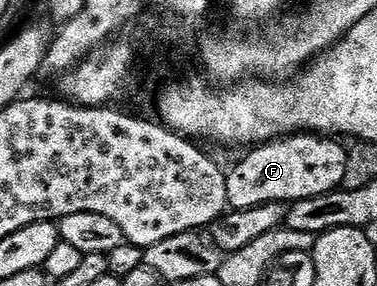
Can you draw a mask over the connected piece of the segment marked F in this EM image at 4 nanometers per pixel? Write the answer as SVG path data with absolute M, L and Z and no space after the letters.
M299 133L285 135L275 141L266 141L250 148L249 153L237 166L226 172L228 208L230 210L259 207L267 203L292 203L299 199L315 199L315 195L327 195L331 191L342 188L347 175L347 159L349 154L346 146L341 146L340 140L329 135L314 135Z

